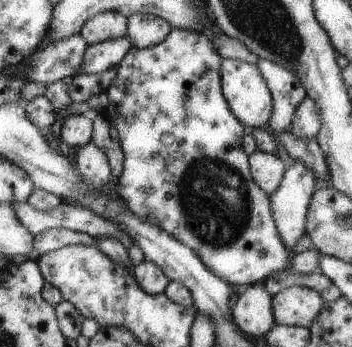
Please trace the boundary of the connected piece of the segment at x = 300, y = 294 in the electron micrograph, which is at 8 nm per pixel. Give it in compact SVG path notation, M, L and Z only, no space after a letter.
M294 285L272 296L273 319L276 324L308 327L325 303L318 291Z

